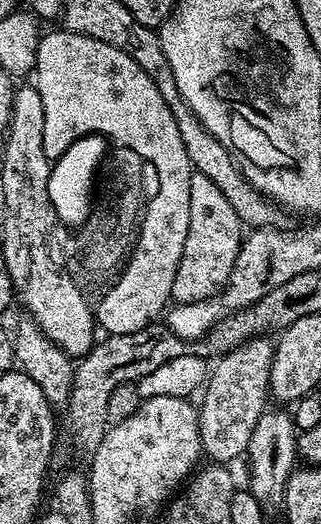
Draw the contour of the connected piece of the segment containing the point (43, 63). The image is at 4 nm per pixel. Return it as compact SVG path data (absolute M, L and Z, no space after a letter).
M58 30L48 35L46 32L40 38L33 68L33 86L41 93L45 109L47 158L55 161L58 155L66 156L71 139L83 135L83 131L111 131L119 139L133 141L143 155L151 155L161 165L161 201L147 215L143 243L139 243L133 269L125 271L117 286L102 292L99 307L97 303L97 323L107 335L137 333L137 329L156 322L171 299L177 261L181 261L185 233L189 233L189 181L193 168L189 153L185 153L185 141L181 141L181 129L177 129L177 121L149 73L133 57L121 53L121 49L113 49L105 41Z

